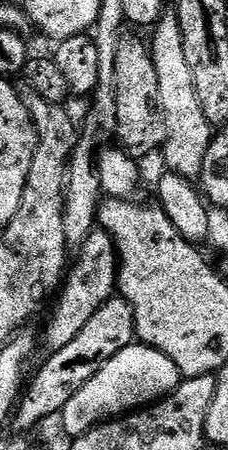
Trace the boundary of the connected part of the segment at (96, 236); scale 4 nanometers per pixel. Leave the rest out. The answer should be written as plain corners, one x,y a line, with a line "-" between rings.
95,231
87,235
87,239
79,247
81,253
77,257
77,262
68,266
64,274
63,282
65,286
61,289
61,298
57,301
57,306
53,309
53,318
49,321
45,333
49,336
50,350
63,347
87,327
87,319
99,311
110,297
114,296
117,289
117,249
111,235
104,231

